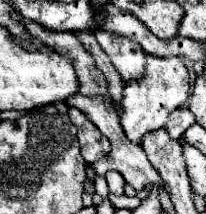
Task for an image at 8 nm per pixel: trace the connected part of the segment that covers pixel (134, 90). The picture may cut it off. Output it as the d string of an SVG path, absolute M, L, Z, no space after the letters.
M148 55L144 75L140 79L132 79L132 83L124 85L124 97L122 97L124 113L120 117L120 123L122 123L126 137L132 143L142 143L142 135L164 127L166 117L174 109L178 109L182 103L188 101L188 93L190 93L188 69L180 57Z

